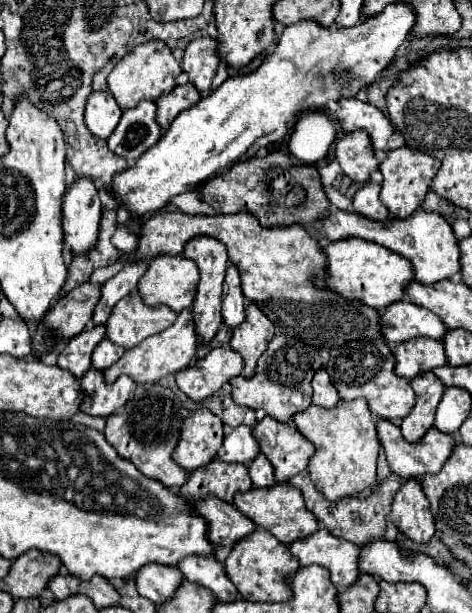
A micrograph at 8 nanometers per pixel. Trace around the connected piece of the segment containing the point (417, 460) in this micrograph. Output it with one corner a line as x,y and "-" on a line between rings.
379,419
377,421
377,433
379,433
379,441
385,449
385,455
387,455
387,463
391,467
391,471
403,479
411,479
411,477
423,477
425,473
437,473
443,463
447,461
447,455
453,451
453,445
455,441
441,433
439,429
431,427
417,443
405,443
403,437
401,437
401,431
397,425
393,425
391,421
387,419

